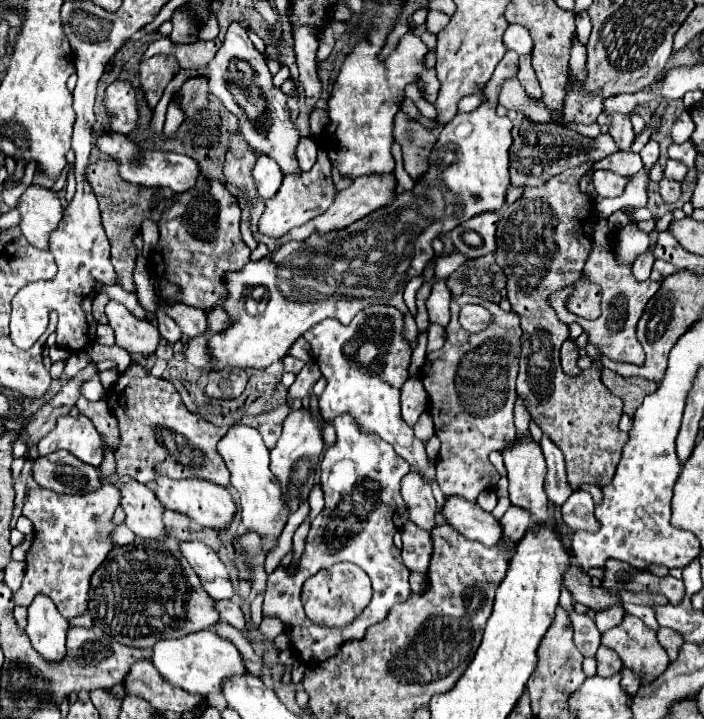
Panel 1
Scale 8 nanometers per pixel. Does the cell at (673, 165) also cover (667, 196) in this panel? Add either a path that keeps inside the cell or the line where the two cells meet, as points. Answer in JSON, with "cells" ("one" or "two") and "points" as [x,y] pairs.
{"cells":"two","points":[[664,177],[671,178],[672,180],[677,180],[681,183]]}

